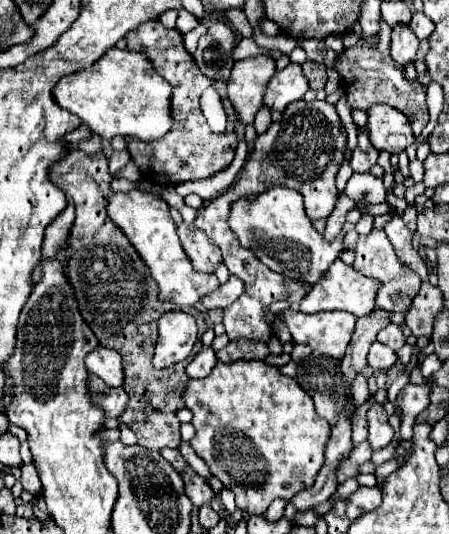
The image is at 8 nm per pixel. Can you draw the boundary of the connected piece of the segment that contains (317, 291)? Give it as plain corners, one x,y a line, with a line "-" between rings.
336,259
330,265
328,273
300,301
300,311
302,313
318,313
318,311
340,309
340,311
348,311
348,313
352,313
356,317
370,315
374,311
374,297
376,297
378,285
380,285
380,281
374,281
372,277
366,277
366,275
358,273
352,265
344,265
340,259

